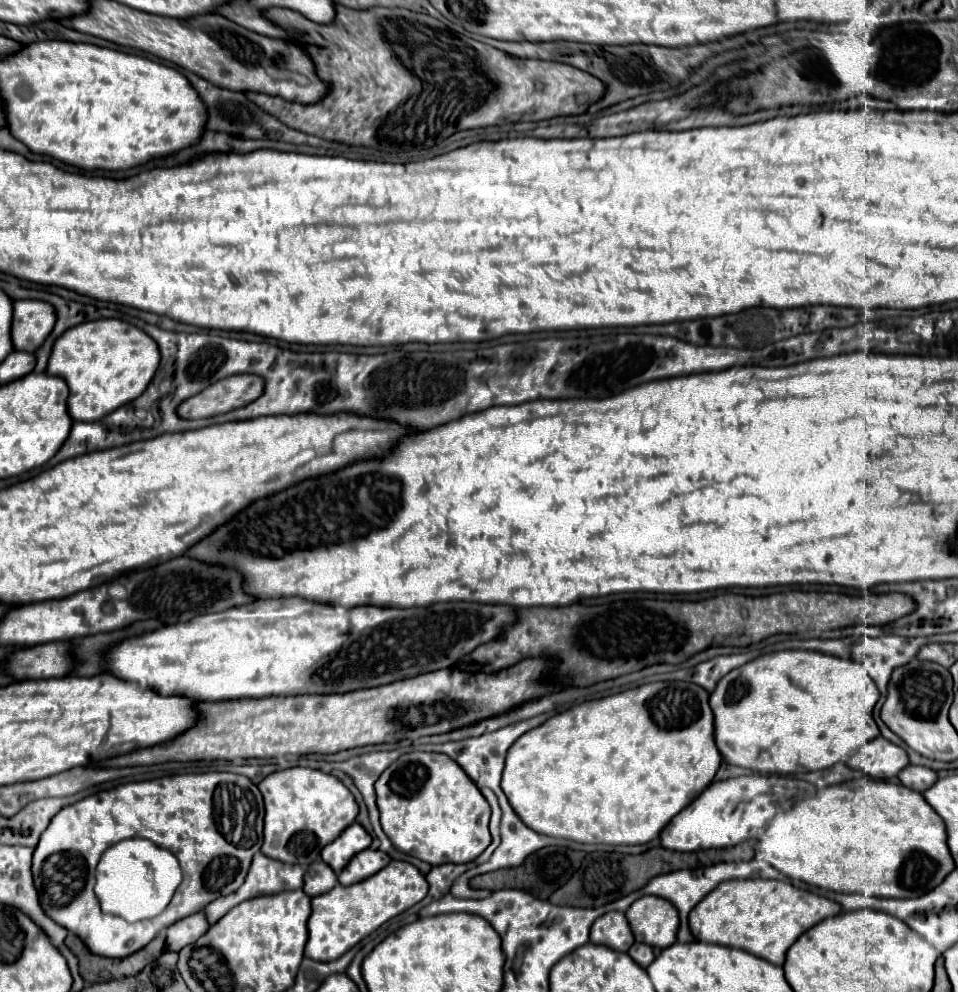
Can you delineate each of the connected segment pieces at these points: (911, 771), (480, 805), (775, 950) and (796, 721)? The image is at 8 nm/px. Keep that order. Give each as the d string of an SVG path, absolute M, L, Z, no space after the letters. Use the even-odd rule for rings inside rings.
M905 766L901 772L899 772L899 782L915 792L925 792L929 786L935 784L937 780L937 774L931 770L931 768L925 768L925 766Z
M403 754L379 776L375 792L383 832L395 848L431 866L473 862L491 842L487 800L463 768L445 754Z
M729 880L719 884L693 908L689 914L689 928L699 942L739 948L775 966L783 966L785 954L797 936L839 912L841 906L837 902L779 880Z
M781 650L781 652L763 654L747 664L743 664L741 668L729 672L727 676L723 676L717 684L717 688L713 690L709 704L715 714L715 742L717 742L717 748L725 762L729 762L733 766L749 768L753 772L761 772L761 774L803 774L803 772L811 772L811 770L825 770L837 762L843 762L849 754L859 750L865 742L877 738L879 728L871 716L877 700L879 700L879 690L873 684L871 676L865 672L865 666L861 662L851 660L851 658L837 658L837 656L829 656L829 654L821 654L821 652L809 652L809 650Z

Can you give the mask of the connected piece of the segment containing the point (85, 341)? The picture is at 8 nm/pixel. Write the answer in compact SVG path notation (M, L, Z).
M93 320L63 332L51 350L47 374L61 376L69 386L67 410L73 420L95 422L143 394L159 366L157 342L143 330L117 320Z

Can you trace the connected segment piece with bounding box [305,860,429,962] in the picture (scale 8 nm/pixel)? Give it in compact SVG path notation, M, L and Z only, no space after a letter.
M391 860L391 864L387 864L381 872L363 882L351 886L337 884L333 890L311 900L313 912L307 922L309 940L305 946L305 956L317 962L331 962L343 956L349 948L375 932L381 924L421 902L427 896L427 890L429 884L421 872L413 864L399 860Z

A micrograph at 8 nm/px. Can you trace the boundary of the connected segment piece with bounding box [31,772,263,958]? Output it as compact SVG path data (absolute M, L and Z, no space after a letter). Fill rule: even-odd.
M229 772L179 774L179 776L163 776L157 780L115 786L111 790L91 794L75 804L65 806L61 812L57 812L49 828L41 834L37 852L33 854L31 870L33 870L35 888L39 892L41 908L51 920L55 920L59 926L79 936L93 954L105 958L127 958L133 952L145 948L163 928L203 910L209 902L217 900L219 896L227 896L235 892L243 884L251 860L255 852L261 850L261 844L263 844L263 796L247 776L229 774ZM135 836L147 838L157 846L171 850L181 864L183 882L177 888L175 898L171 900L169 908L165 908L165 912L161 912L151 920L129 924L117 916L109 916L101 912L93 886L95 886L95 868L101 854L109 846Z

